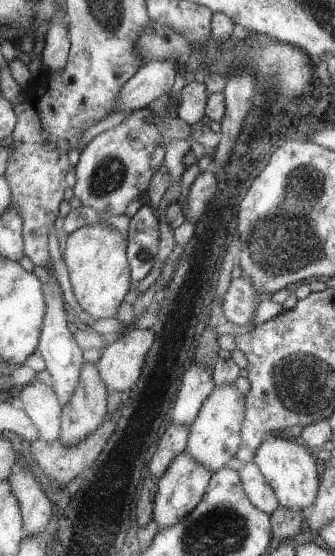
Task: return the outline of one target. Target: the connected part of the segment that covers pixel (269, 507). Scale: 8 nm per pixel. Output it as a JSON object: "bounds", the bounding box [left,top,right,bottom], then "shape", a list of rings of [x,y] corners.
{"bounds":[237,462,279,515],"shape":[[[253,462],[244,463],[237,473],[248,500],[258,510],[270,515],[279,507],[274,491]]]}

